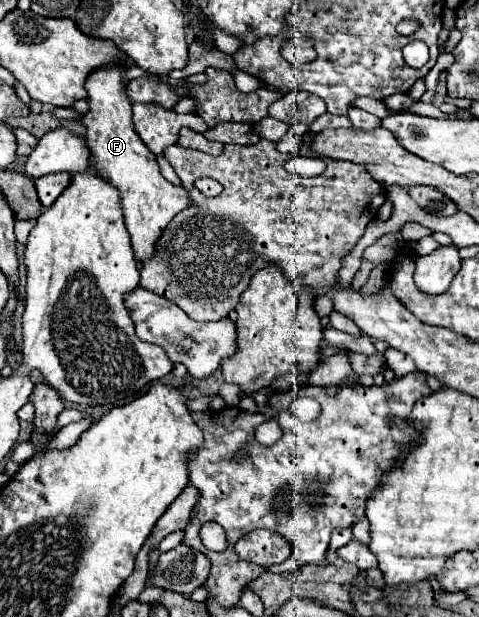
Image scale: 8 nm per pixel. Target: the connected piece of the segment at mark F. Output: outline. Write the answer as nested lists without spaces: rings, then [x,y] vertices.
[[[106,67],[94,71],[86,81],[86,89],[90,111],[84,115],[82,123],[86,127],[86,143],[92,151],[92,157],[96,159],[94,171],[98,177],[120,191],[120,205],[126,229],[132,239],[134,255],[138,261],[144,261],[154,255],[156,241],[160,239],[172,217],[188,207],[188,195],[184,187],[174,187],[162,177],[156,157],[152,155],[152,151],[148,151],[142,139],[138,139],[130,121],[132,107],[124,87],[124,69]]]

